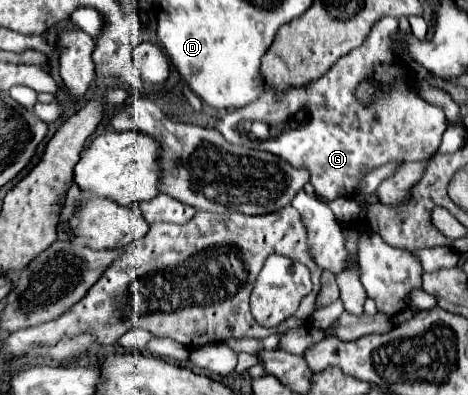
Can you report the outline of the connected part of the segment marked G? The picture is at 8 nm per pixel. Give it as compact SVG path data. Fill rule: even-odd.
M382 17L382 21L374 23L366 41L358 49L340 57L324 73L324 77L320 77L318 81L312 81L304 89L290 89L280 99L272 91L266 91L258 101L228 113L218 123L218 131L226 137L226 141L250 147L250 123L264 121L270 129L270 135L264 141L256 141L256 149L262 149L262 151L268 151L276 157L282 157L292 167L308 169L310 183L316 189L316 193L324 195L330 201L336 199L336 197L356 195L358 185L364 179L364 175L370 173L372 169L392 161L392 159L420 161L420 159L430 157L440 147L440 139L442 139L442 133L446 131L448 123L446 123L446 117L444 117L442 109L432 107L430 103L422 101L418 95L412 93L410 85L412 85L414 77L408 75L408 67L398 65L400 61L390 57L390 53L386 53L386 33L392 33L394 29L398 29L398 19ZM364 79L376 81L378 87L380 87L380 95L370 107L364 107L354 97L354 91L356 91L358 83L364 81Z

